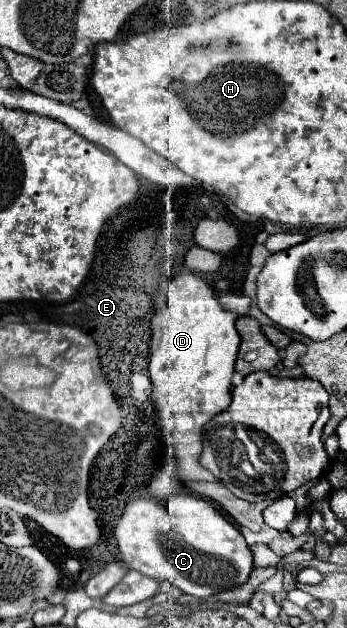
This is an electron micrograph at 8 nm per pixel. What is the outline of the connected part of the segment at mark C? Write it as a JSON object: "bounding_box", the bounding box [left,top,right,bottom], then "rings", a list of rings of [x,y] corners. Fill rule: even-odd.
{"bounding_box":[114,494,252,598],"rings":[[[174,494],[168,502],[156,498],[132,500],[114,528],[114,538],[128,568],[166,580],[196,598],[240,586],[252,570],[252,552],[240,530],[194,494]]]}

